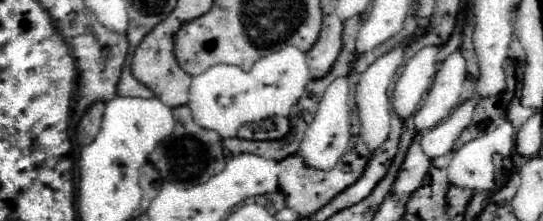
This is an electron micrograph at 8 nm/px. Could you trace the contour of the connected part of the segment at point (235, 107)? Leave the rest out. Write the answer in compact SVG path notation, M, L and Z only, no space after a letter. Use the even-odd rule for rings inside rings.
M281 48L279 52L271 52L259 58L249 72L243 72L231 64L217 64L207 72L193 76L189 86L187 104L193 112L193 120L203 126L219 132L222 139L235 137L234 129L259 122L271 116L289 116L291 106L305 92L305 84L309 78L309 68L305 62L305 54L299 48Z

